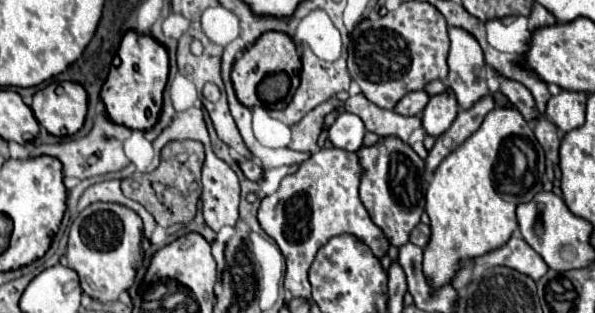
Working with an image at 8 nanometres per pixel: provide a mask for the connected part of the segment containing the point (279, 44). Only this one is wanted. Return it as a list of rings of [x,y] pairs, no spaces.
[[[269,31],[265,35],[259,37],[259,41],[255,45],[251,45],[239,61],[235,61],[233,65],[233,71],[231,71],[231,81],[233,81],[233,89],[235,89],[235,95],[237,99],[245,105],[245,107],[255,107],[259,105],[259,97],[257,97],[257,85],[263,81],[263,77],[267,77],[269,73],[275,73],[275,71],[283,71],[289,75],[291,79],[291,85],[293,89],[299,85],[299,71],[301,71],[301,59],[297,55],[297,49],[295,49],[295,43],[289,35],[285,33],[275,33],[275,31]]]

